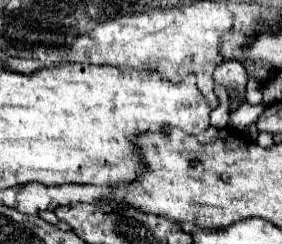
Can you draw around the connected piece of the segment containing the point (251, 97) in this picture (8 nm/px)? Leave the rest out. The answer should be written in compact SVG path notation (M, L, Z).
M253 75L249 77L249 83L246 85L245 96L247 103L251 105L259 105L263 103L262 86Z

